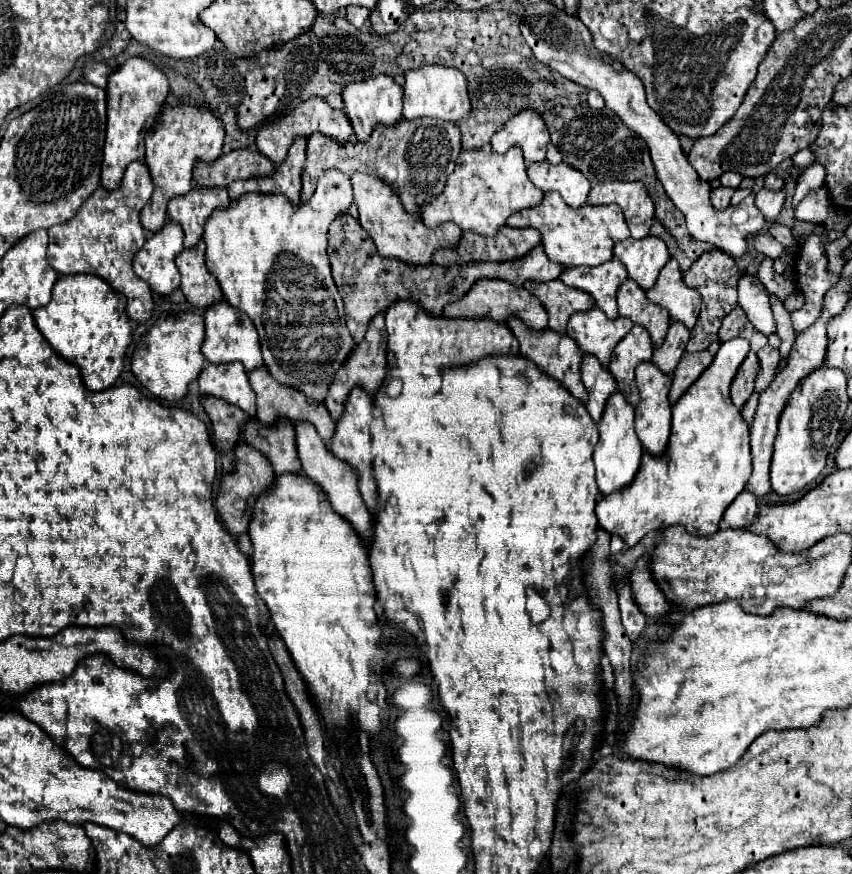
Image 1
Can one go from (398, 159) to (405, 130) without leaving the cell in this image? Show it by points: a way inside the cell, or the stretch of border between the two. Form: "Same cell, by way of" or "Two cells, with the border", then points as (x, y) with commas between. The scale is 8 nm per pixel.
Same cell, by way of (401, 145)

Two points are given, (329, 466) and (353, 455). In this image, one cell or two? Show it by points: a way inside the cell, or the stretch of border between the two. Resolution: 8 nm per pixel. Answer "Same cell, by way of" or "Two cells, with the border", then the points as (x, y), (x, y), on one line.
Two cells, with the border (328, 447), (338, 459), (345, 461), (356, 471), (361, 498), (364, 500), (365, 506), (370, 510), (370, 513), (374, 515)

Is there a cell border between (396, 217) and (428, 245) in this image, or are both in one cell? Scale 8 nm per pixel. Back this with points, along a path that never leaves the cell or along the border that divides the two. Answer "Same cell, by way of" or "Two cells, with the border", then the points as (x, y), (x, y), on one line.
Same cell, by way of (407, 220), (414, 240)

